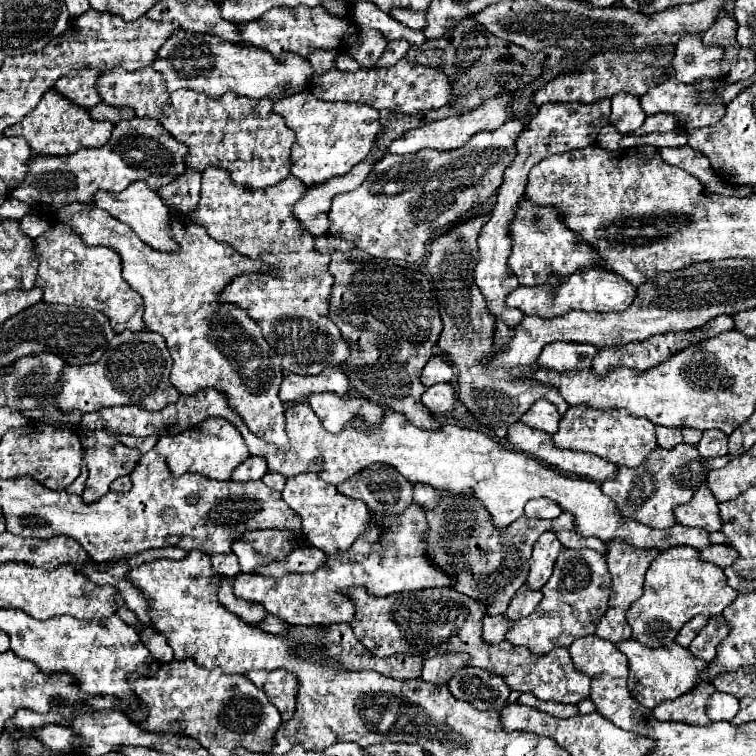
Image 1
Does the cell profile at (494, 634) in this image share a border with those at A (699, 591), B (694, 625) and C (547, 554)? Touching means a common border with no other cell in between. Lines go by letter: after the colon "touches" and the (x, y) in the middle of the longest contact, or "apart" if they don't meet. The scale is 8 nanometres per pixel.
A: apart
B: apart
C: apart

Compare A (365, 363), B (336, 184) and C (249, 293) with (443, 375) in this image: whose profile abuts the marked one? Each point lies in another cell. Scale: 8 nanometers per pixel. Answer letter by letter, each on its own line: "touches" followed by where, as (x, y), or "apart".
A: touches (421, 372)
B: apart
C: apart

